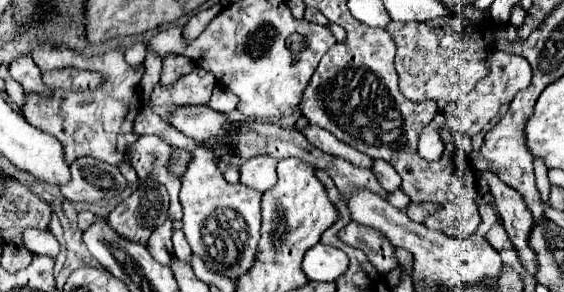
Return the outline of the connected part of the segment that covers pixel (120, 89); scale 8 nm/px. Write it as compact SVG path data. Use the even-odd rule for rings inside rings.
M40 44L32 52L34 62L42 72L50 72L56 68L78 68L78 70L92 70L104 76L104 82L98 90L84 90L84 92L64 92L54 90L50 98L42 98L38 94L26 94L24 116L36 128L50 132L56 136L64 146L64 159L72 163L79 157L89 156L102 162L118 166L120 162L128 162L128 148L138 140L132 132L132 122L140 112L140 78L144 68L132 68L124 60L122 50L112 50L102 56L82 56L64 46L50 46Z

